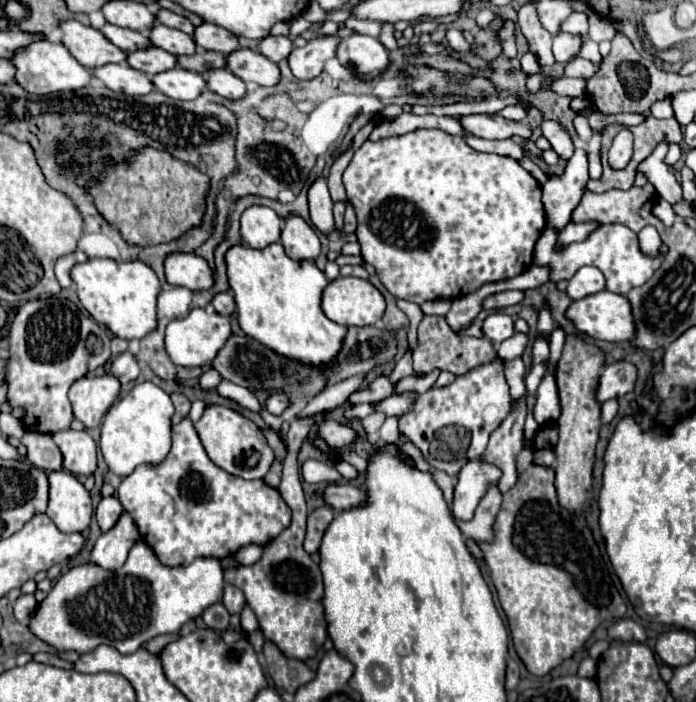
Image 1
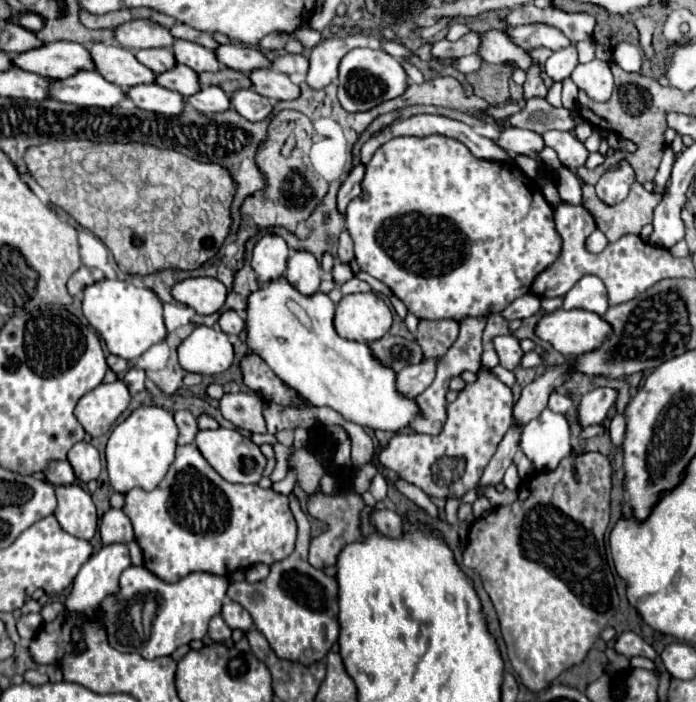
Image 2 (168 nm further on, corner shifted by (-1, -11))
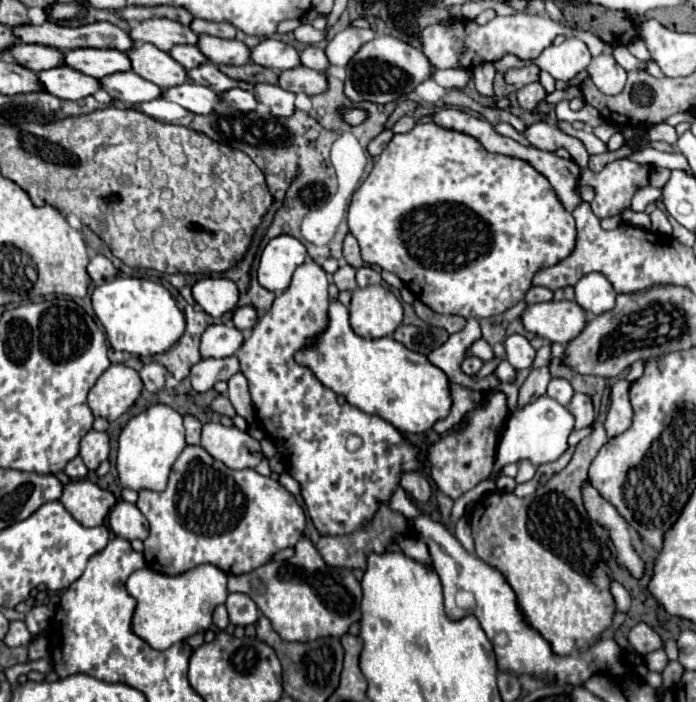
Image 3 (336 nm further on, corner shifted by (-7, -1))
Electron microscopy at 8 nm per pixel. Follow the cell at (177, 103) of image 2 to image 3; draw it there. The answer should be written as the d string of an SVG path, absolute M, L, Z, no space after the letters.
M182 83L176 87L168 87L162 91L162 97L166 101L178 103L190 113L200 113L200 115L212 113L214 105L218 103L218 93L196 83Z

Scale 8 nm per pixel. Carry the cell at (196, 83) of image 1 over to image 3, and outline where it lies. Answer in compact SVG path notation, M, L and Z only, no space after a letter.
M232 87L224 93L220 93L220 99L224 103L230 103L238 111L250 111L250 109L256 109L256 105L258 105L252 91L246 91L246 89L240 89L240 87Z

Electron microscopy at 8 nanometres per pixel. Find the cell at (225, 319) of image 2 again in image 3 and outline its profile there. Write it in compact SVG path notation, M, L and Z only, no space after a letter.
M238 307L232 315L232 321L234 321L236 329L240 329L240 331L252 329L256 323L256 309L254 307Z

